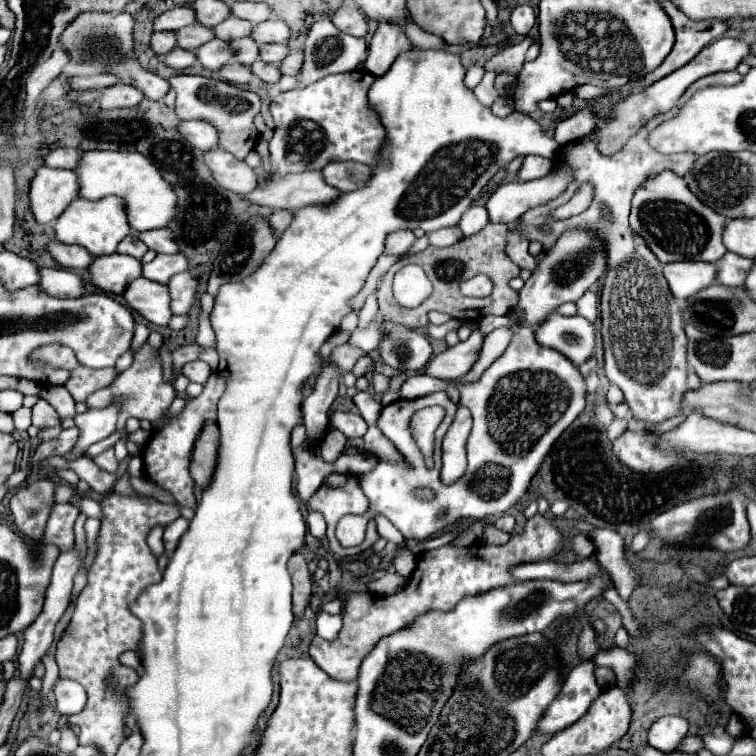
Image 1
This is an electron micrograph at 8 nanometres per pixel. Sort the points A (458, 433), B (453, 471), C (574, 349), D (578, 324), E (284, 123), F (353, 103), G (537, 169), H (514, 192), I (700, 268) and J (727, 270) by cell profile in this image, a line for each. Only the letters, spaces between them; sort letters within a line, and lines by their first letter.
A B
C D
E F
G
H
I
J

